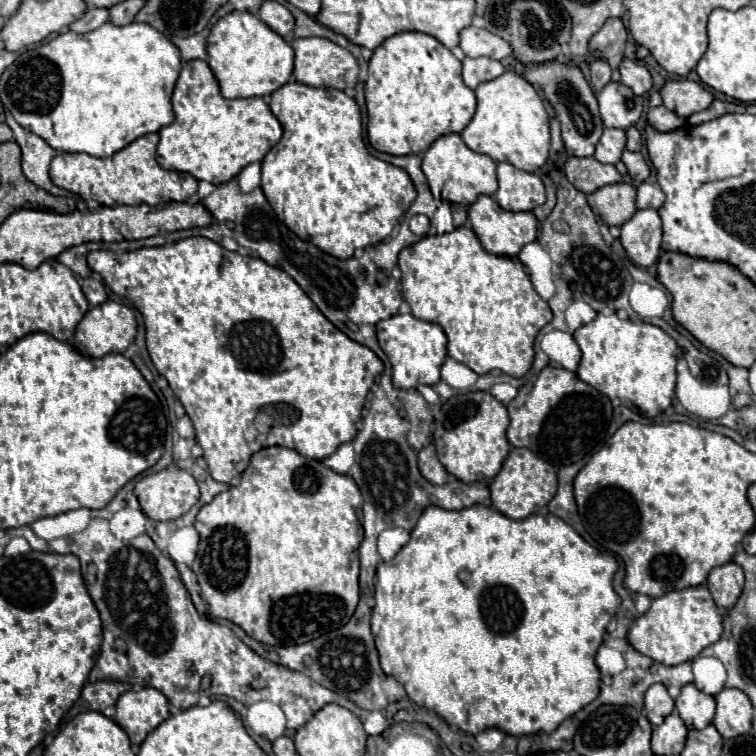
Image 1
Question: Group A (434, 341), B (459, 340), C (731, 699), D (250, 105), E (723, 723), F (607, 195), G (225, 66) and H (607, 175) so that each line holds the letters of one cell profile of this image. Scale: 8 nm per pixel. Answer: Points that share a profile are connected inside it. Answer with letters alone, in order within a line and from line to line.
A
B
C E
D
F
G
H

